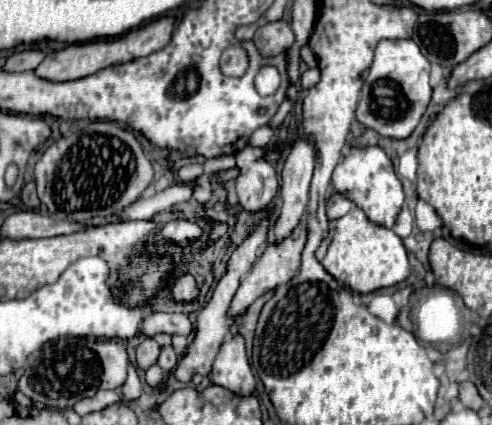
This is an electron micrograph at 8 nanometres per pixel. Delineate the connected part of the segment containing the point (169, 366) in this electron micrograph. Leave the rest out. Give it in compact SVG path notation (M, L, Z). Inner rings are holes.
M164 346L162 352L160 352L160 358L158 358L158 366L164 370L164 372L172 372L178 364L178 356L174 352L172 346Z

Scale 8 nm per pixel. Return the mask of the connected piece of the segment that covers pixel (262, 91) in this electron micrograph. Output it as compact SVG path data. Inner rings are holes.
M262 66L256 74L256 90L260 96L270 96L280 86L280 74L274 66Z

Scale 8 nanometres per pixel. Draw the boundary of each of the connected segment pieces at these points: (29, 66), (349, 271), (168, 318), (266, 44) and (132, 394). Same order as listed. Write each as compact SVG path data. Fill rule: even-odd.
M40 50L14 52L14 54L8 56L4 70L8 70L8 72L26 72L26 70L34 70L42 60L44 60L44 54L42 54Z
M354 208L346 216L330 222L330 234L320 244L316 258L338 282L344 282L352 292L358 294L396 286L410 276L408 252L400 236L396 236L390 228L372 224L360 208Z
M153 312L142 322L142 332L150 338L160 332L166 332L170 336L188 336L192 332L192 322L183 313Z
M276 20L260 26L252 40L262 56L276 56L294 44L294 34L284 20Z
M130 366L128 378L126 378L126 382L122 384L122 396L124 396L126 400L136 400L140 394L142 394L142 384L140 384L140 378L138 378L138 374L136 374L134 366Z

